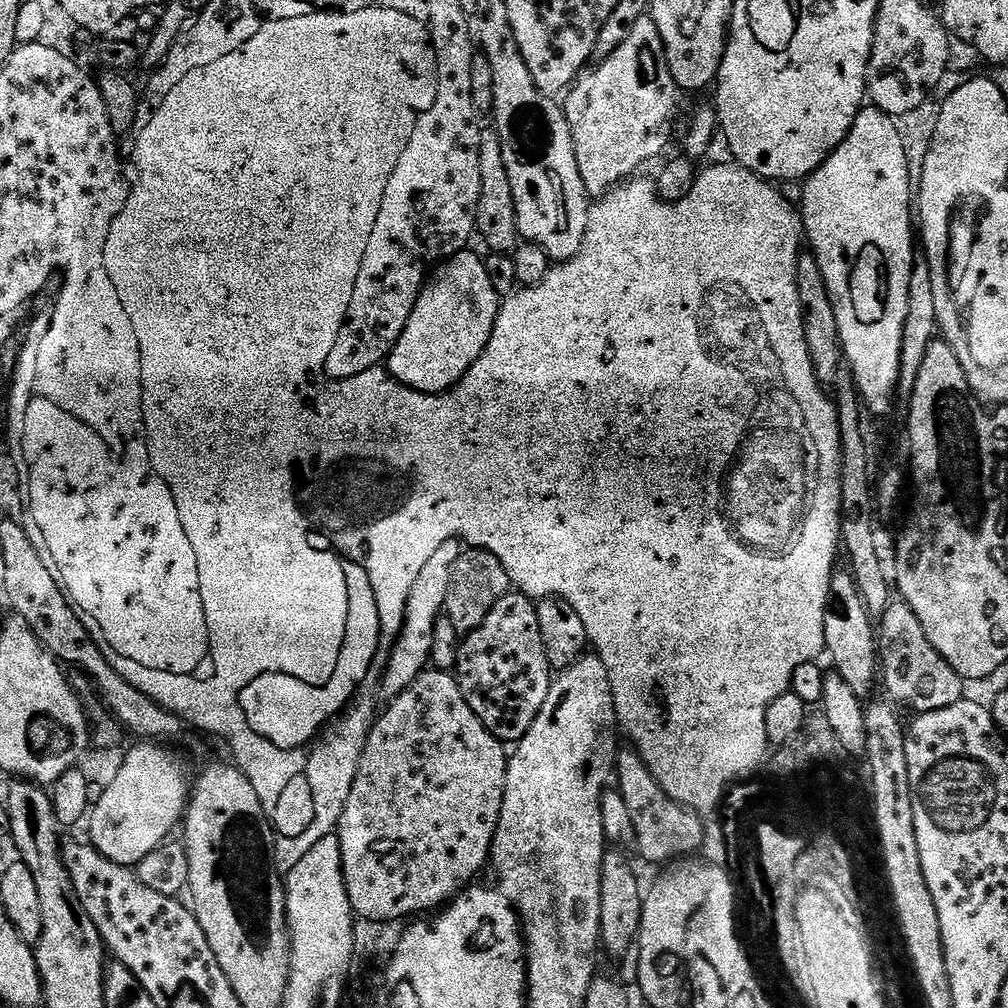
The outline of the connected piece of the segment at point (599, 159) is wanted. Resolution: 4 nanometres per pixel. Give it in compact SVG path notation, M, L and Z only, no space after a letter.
M651 18L637 21L612 55L599 63L592 73L581 75L573 83L568 101L562 104L574 138L578 170L592 198L611 192L635 177L643 164L663 154L672 136L676 99L682 96L670 74L662 34Z

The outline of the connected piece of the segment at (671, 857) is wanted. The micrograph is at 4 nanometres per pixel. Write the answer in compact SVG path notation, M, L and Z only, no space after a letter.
M627 751L619 753L614 772L617 777L620 775L618 791L622 794L622 802L626 802L626 810L630 810L630 822L634 822L635 847L640 847L646 859L664 865L699 853L696 851L700 847L703 849L706 844L704 824L700 821L703 819L693 809L685 808L670 798L670 794L666 794L639 752Z

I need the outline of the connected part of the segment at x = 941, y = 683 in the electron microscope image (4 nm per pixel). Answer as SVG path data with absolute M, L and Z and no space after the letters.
M897 602L889 603L884 612L884 621L878 624L878 652L882 657L882 684L888 687L888 692L893 696L893 701L901 700L908 708L913 708L913 713L933 712L948 706L954 706L965 695L965 681L954 671L951 666L934 650L930 638L926 638L926 630L922 630L922 622L914 614L910 605Z

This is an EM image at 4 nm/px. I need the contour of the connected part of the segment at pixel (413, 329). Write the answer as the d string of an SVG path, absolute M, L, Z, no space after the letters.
M472 250L458 257L459 259L454 262L445 259L435 269L436 277L434 272L431 279L425 283L410 314L408 325L396 345L392 347L386 361L386 367L392 377L406 387L413 388L415 392L439 394L455 388L471 368L477 367L476 360L486 350L496 326L502 296L496 293L496 284L488 273L489 265L473 260Z

